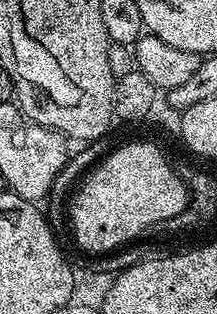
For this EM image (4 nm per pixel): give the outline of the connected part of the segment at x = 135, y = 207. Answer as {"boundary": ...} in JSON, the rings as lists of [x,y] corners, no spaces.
{"boundary":[[[118,145],[86,176],[85,183],[78,188],[77,195],[73,198],[69,214],[73,217],[73,234],[77,237],[78,244],[93,254],[101,254],[104,250],[113,250],[116,246],[139,237],[152,226],[160,227],[167,220],[177,219],[189,207],[189,198],[185,190],[181,190],[181,182],[177,182],[177,177],[169,174],[169,166],[161,162],[161,154],[157,154],[153,146],[129,146],[129,150],[124,150]]]}

